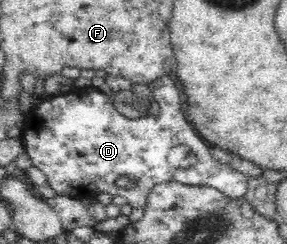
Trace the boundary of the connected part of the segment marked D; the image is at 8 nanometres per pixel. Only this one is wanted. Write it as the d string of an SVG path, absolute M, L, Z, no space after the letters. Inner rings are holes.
M174 76L159 78L145 85L134 84L131 92L113 92L105 79L94 77L92 86L78 93L44 96L34 102L27 112L25 124L21 128L21 138L25 151L37 167L45 173L48 184L59 195L83 199L108 192L127 199L132 208L143 208L150 190L163 182L179 182L185 185L209 186L221 191L232 199L245 199L246 180L249 178L231 166L222 164L212 157L203 137L187 120L183 109L183 95ZM118 177L133 179L137 186L131 189L115 185Z

